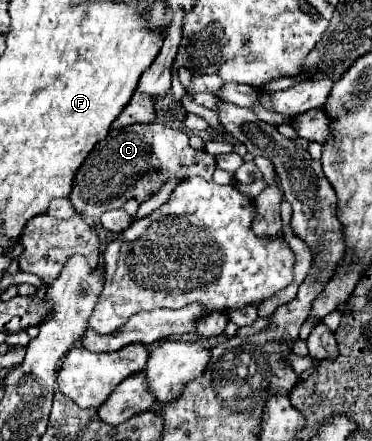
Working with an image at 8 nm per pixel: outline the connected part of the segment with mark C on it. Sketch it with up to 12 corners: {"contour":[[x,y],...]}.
{"contour":[[171,125],[111,129],[75,175],[79,215],[211,179],[215,159]]}

